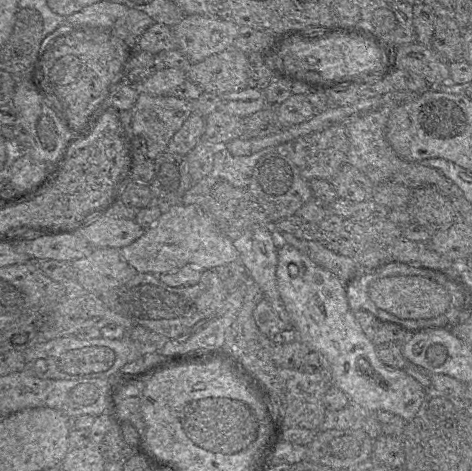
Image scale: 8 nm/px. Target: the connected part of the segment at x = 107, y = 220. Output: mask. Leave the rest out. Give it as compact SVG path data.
M105 215L86 226L80 233L93 248L116 248L122 250L145 233L134 220Z

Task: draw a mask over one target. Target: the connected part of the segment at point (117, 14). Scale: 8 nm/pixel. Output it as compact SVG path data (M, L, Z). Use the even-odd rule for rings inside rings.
M101 1L89 5L81 11L72 14L71 17L67 18L65 26L70 26L66 29L92 26L99 29L111 30L114 35L122 39L128 45L125 51L127 53L130 49L134 49L136 51L136 45L140 36L154 23L155 20L141 10L137 10L120 3Z

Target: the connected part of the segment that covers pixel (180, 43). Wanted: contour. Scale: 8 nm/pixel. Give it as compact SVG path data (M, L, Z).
M214 13L186 15L172 29L176 47L185 54L191 64L194 64L234 47L240 26Z

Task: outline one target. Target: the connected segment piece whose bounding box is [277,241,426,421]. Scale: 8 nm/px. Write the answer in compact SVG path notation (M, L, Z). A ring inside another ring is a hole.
M281 243L278 247L277 287L288 313L288 321L296 331L298 339L305 343L311 351L320 353L327 362L333 384L339 387L350 399L367 412L387 411L397 414L407 421L414 419L425 395L426 388L402 369L384 364L377 354L377 347L366 336L360 323L350 309L347 299L346 284L331 271L315 263L309 256L292 245ZM362 359L370 363L369 374L362 367Z

